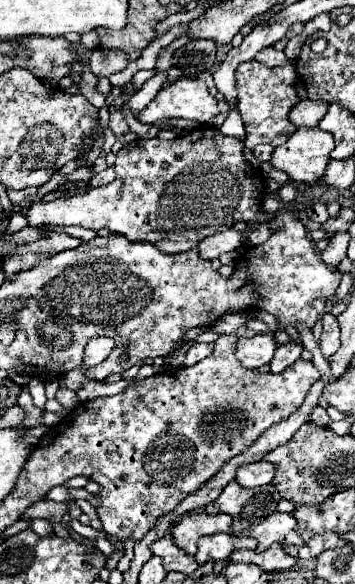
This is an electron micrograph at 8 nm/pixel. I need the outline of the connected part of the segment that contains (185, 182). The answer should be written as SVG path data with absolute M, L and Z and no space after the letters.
M197 128L175 140L133 140L117 152L115 162L117 178L101 188L91 188L77 198L57 198L47 204L33 202L27 210L27 224L41 226L80 226L91 230L107 228L115 234L123 234L129 240L153 242L163 252L183 252L195 248L203 238L231 228L235 222L251 222L265 194L265 178L243 158L243 142L239 138L223 136L217 128Z

